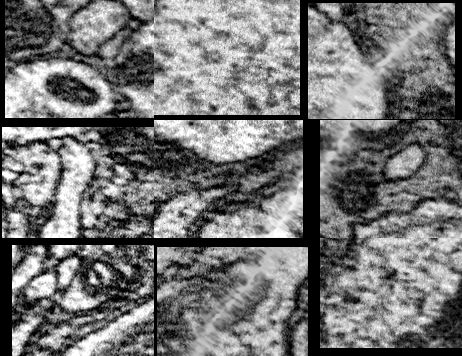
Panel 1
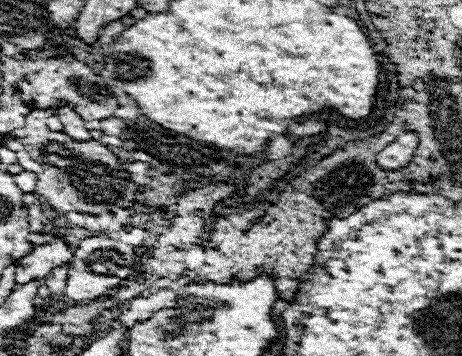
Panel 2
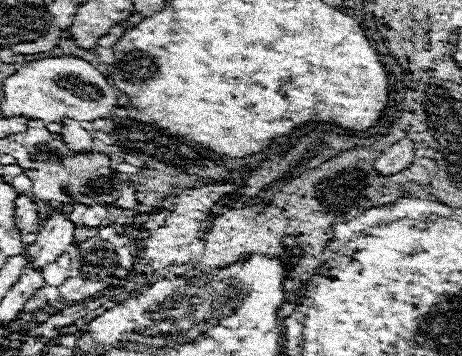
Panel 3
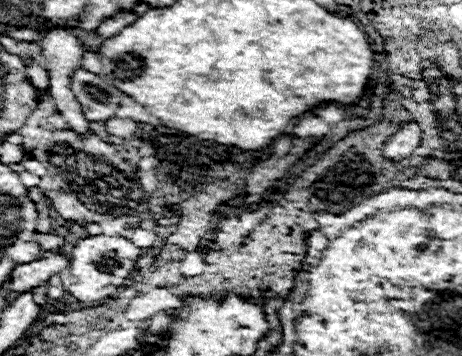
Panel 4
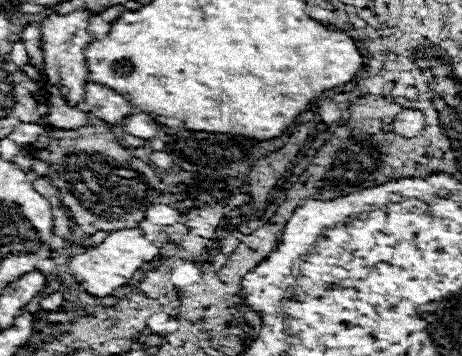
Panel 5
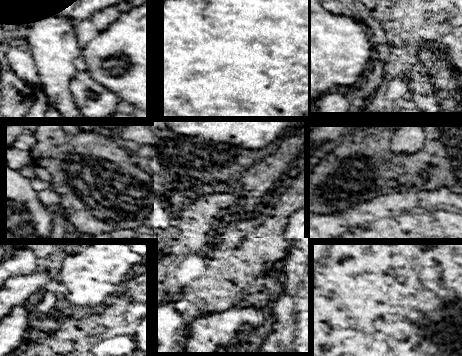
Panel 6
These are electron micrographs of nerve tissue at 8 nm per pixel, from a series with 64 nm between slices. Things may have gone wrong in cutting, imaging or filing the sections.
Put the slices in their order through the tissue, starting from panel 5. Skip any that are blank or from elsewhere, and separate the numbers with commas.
5, 6, 4, 2, 3, 1

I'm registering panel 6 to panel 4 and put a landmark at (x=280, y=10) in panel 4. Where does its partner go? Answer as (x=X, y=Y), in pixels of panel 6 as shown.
(x=289, y=7)

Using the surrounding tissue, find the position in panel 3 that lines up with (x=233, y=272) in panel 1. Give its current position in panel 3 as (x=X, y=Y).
(x=232, y=257)

